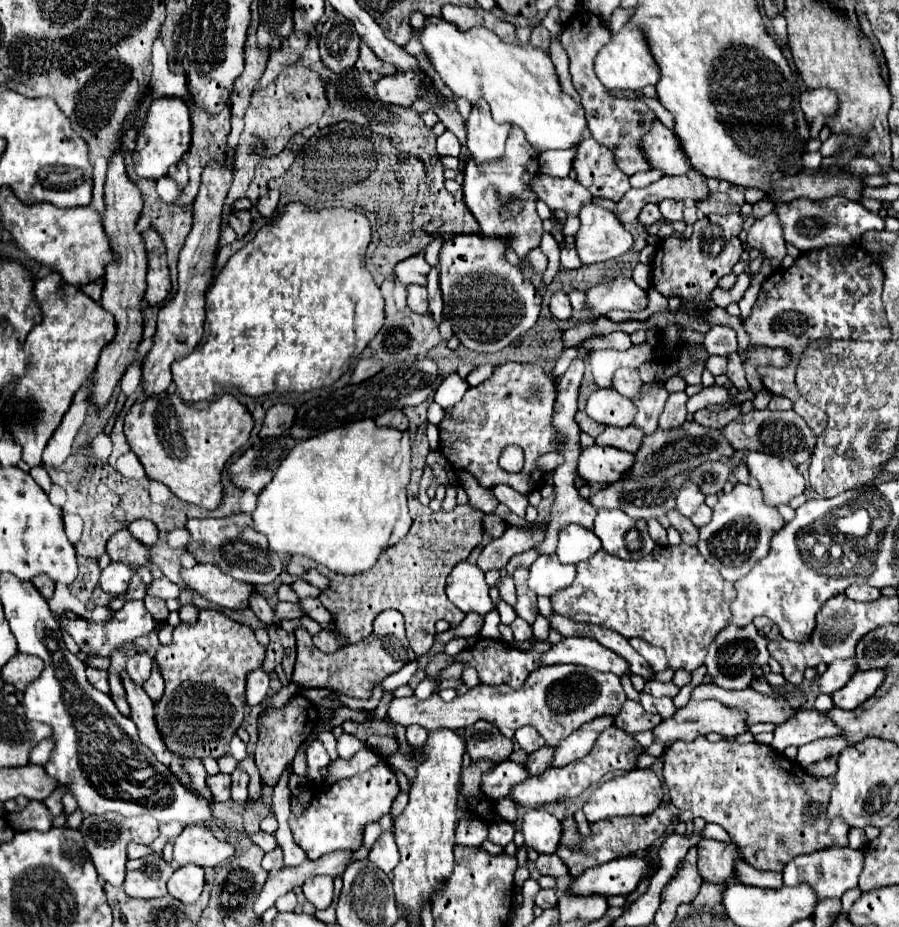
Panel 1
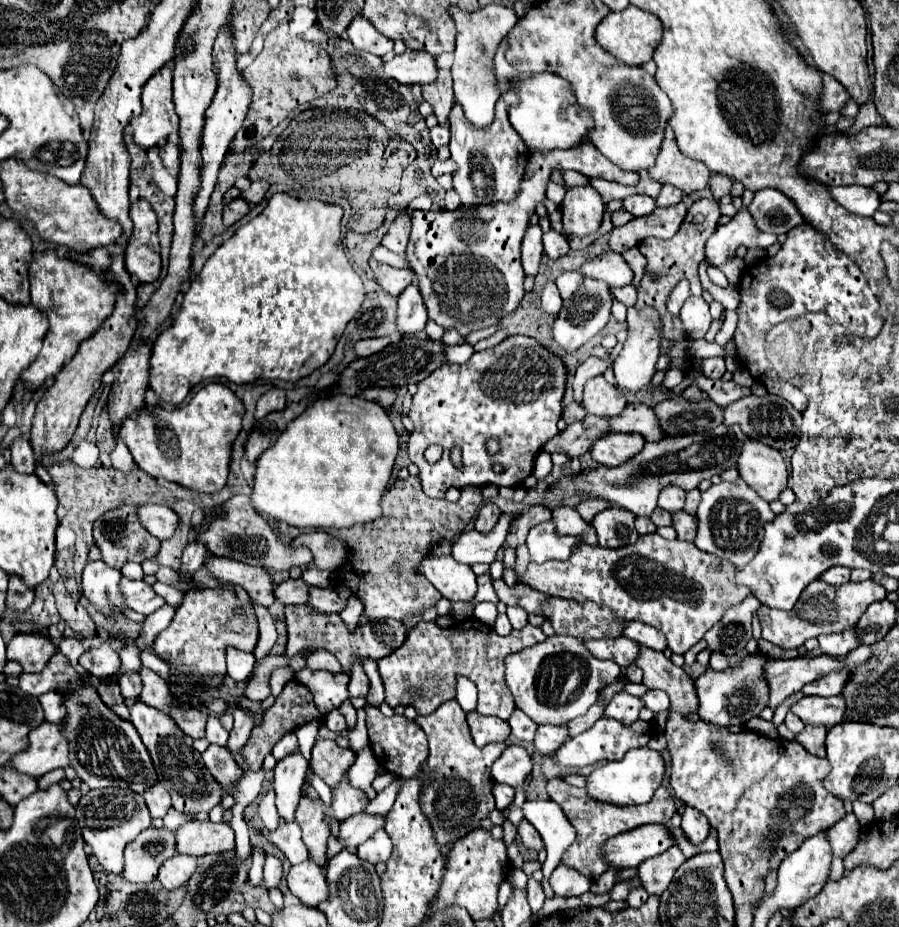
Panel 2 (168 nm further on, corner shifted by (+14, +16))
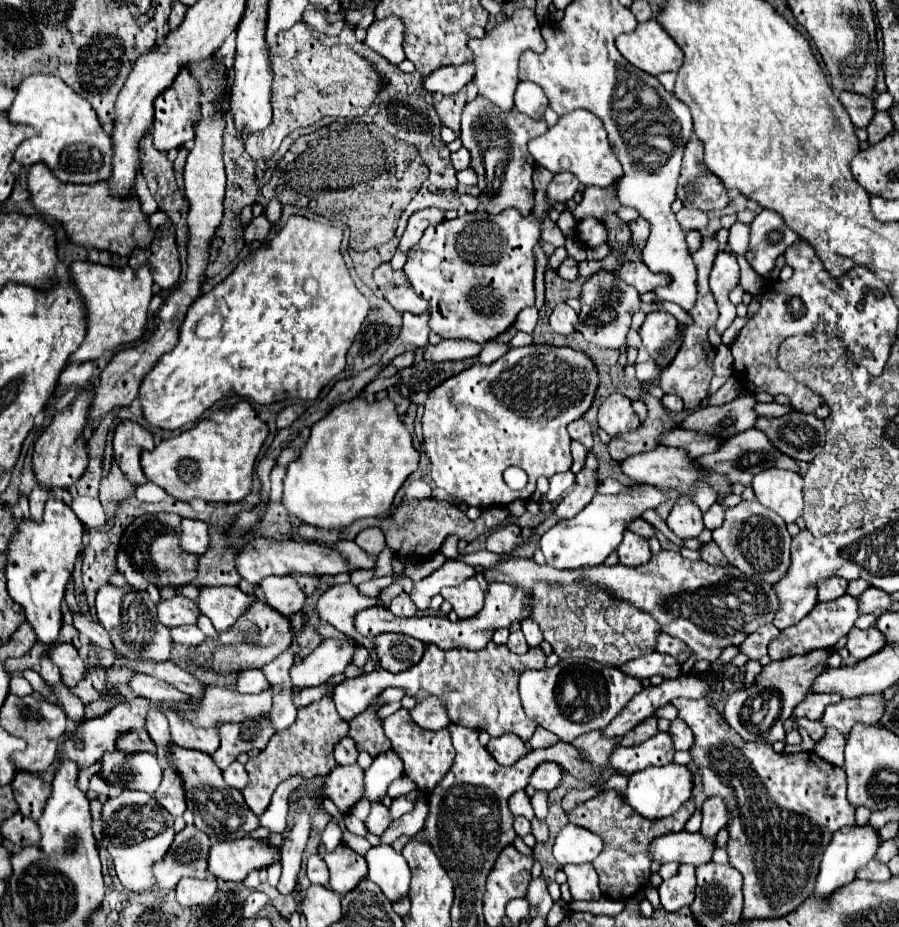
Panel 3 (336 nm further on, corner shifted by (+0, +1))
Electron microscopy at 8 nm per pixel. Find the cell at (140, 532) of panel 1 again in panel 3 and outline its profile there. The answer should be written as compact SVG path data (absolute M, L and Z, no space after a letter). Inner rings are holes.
M183 519L183 523L181 523L181 545L183 545L185 551L193 551L197 555L207 553L211 549L207 523Z

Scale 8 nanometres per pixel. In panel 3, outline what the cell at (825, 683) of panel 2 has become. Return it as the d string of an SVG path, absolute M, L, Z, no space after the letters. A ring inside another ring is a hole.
M809 693L803 703L799 703L799 707L795 707L795 711L791 713L791 719L809 719L809 721L819 721L823 717L823 711L827 705L837 703L841 697L835 693Z

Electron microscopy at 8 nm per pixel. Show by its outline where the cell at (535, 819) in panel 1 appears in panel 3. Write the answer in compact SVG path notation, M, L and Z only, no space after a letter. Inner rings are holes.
M571 823L561 829L553 845L553 857L559 861L559 865L587 863L593 861L601 851L603 839L599 835Z

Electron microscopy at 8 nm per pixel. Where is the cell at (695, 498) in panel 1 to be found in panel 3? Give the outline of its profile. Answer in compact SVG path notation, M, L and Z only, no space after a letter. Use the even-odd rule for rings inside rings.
M685 497L675 501L667 517L667 527L681 539L695 539L705 529L699 507L691 499L685 499Z

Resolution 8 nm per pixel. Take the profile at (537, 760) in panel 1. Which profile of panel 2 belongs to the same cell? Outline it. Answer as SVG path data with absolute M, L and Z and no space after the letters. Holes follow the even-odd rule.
M539 726L535 736L535 750L539 754L551 754L567 740L567 728L565 726Z

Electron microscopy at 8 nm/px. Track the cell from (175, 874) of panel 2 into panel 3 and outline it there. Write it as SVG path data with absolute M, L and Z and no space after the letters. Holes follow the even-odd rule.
M213 875L207 879L181 879L175 889L177 889L177 901L183 907L207 905L217 891L217 881Z

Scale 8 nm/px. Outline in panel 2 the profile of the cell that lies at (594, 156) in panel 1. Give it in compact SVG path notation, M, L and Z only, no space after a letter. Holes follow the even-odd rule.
M585 140L585 144L579 144L577 148L533 152L521 182L521 194L511 204L483 204L459 208L455 212L415 210L411 214L413 228L407 246L407 262L419 278L419 290L431 320L445 330L455 328L459 334L467 336L473 330L497 324L517 310L525 296L525 272L519 262L521 238L529 226L529 216L545 198L545 184L553 168L569 168L589 178L603 178L625 186L635 186L637 182L633 172L621 172L621 168L611 164L589 140Z

